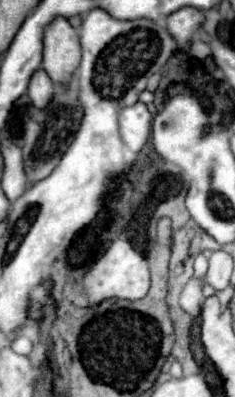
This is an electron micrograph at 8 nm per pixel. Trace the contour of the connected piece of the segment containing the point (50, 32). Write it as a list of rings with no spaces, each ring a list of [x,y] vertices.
[[[56,17],[44,31],[42,69],[54,83],[66,83],[80,65],[78,31],[66,17]]]

